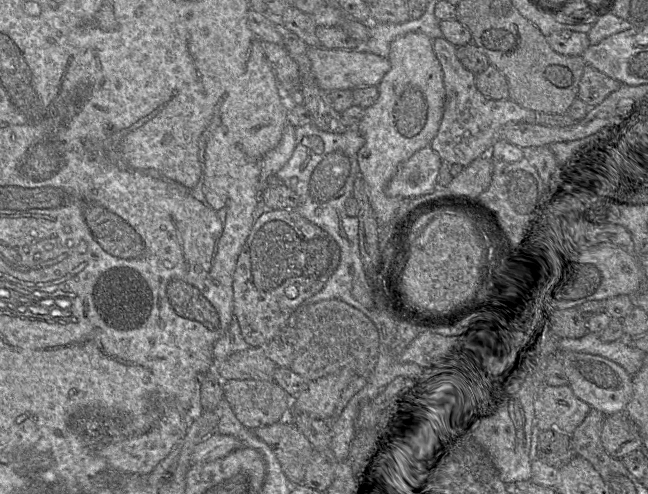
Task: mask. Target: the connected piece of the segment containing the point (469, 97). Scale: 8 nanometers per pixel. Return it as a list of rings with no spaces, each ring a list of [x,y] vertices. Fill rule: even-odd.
[[[444,37],[433,40],[433,49],[443,70],[446,97],[440,127],[430,146],[443,161],[468,166],[475,159],[489,154],[503,126],[536,123],[537,113],[544,113],[526,109],[510,98],[493,100],[485,97],[476,86],[476,75],[459,61],[457,47]]]

